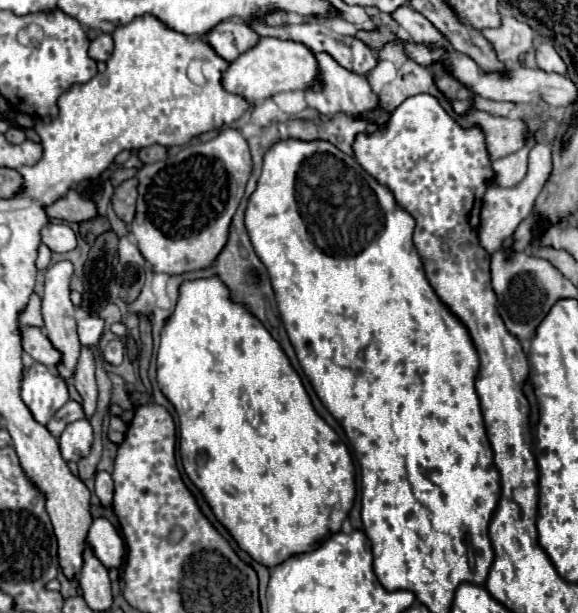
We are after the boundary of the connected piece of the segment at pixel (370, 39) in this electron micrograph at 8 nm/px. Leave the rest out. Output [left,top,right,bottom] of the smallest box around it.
[356,29,394,49]

